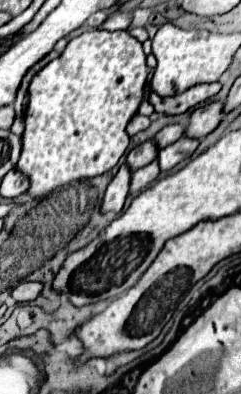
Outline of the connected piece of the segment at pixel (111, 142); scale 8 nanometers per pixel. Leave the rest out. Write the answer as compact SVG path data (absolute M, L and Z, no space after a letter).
M94 27L72 37L60 57L42 67L28 87L28 107L24 113L26 129L22 135L22 155L16 165L16 169L30 179L30 189L26 195L40 199L58 187L110 171L130 145L126 125L144 101L144 85L148 75L150 67L146 65L142 43L128 31L106 31Z

